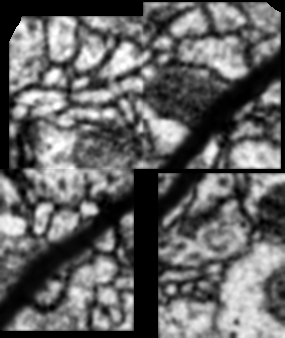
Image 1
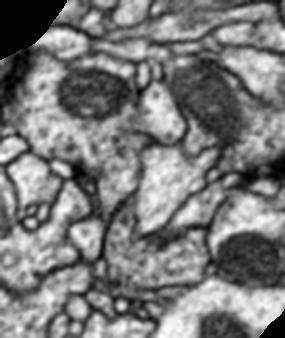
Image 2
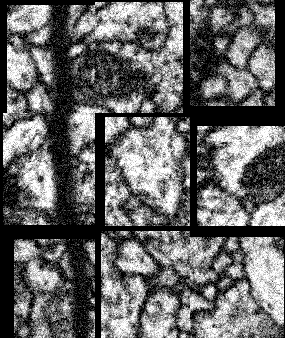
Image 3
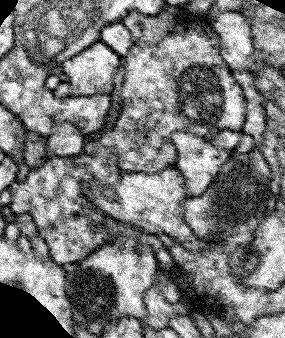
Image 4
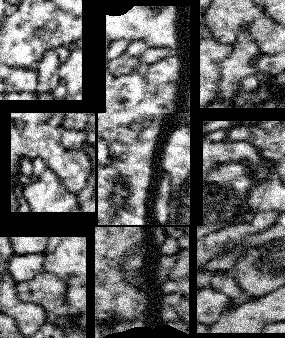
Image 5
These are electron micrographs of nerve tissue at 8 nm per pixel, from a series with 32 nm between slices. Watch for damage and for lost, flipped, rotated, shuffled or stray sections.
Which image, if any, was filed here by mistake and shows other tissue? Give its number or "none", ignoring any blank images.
none

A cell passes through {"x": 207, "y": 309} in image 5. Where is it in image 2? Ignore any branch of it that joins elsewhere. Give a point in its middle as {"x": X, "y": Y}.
{"x": 134, "y": 7}

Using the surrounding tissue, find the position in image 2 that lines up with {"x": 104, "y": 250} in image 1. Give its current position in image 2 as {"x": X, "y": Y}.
{"x": 87, "y": 258}

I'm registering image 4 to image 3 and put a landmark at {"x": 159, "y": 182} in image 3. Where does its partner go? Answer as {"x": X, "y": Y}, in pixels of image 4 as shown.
{"x": 119, "y": 198}

